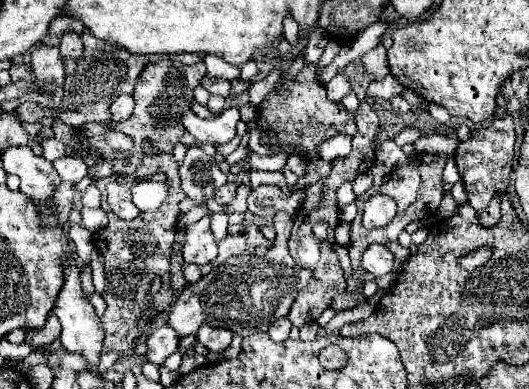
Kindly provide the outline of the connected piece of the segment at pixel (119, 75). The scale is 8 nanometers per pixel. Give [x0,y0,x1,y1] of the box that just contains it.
[16,29,152,127]

